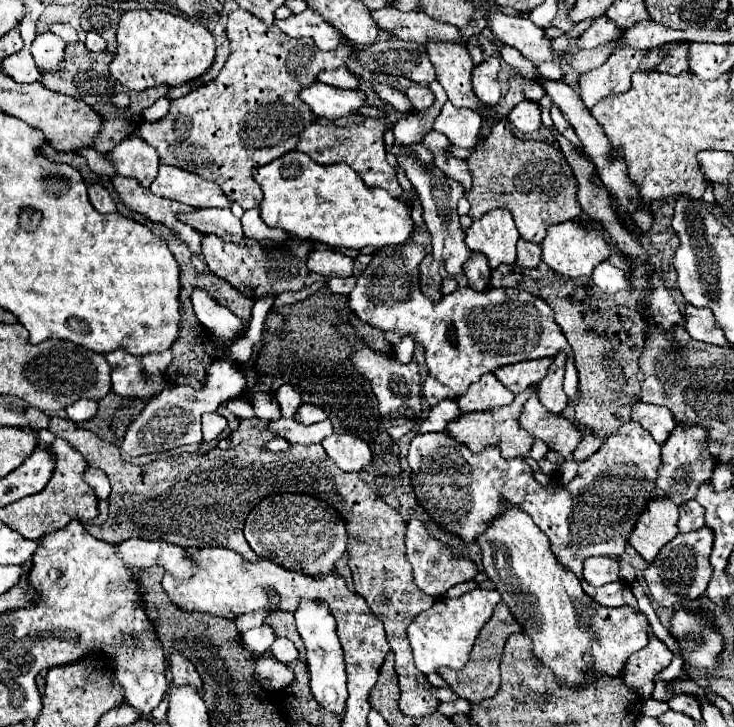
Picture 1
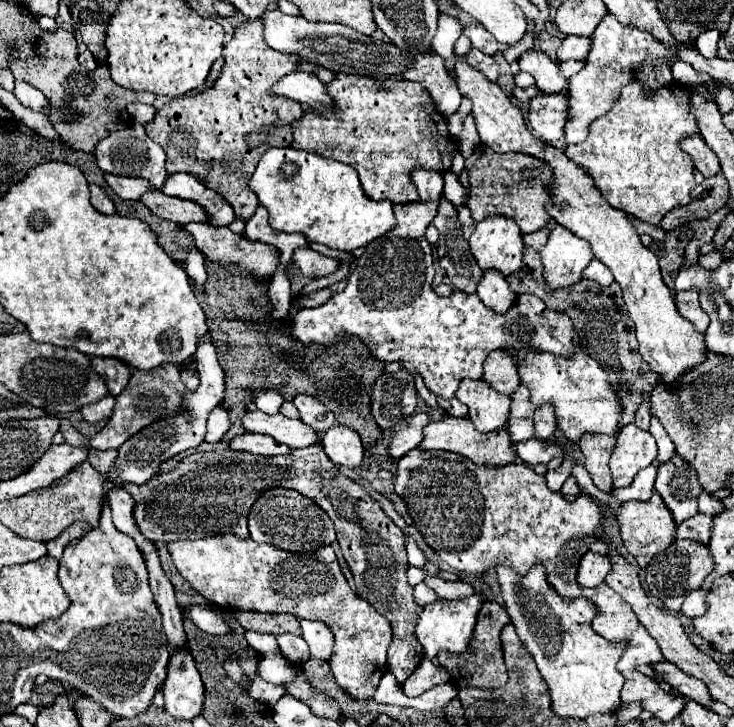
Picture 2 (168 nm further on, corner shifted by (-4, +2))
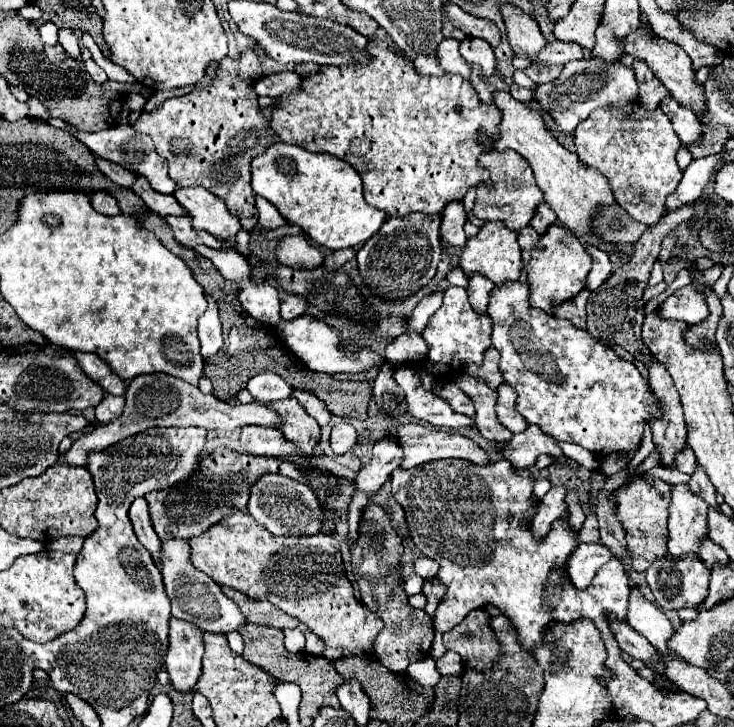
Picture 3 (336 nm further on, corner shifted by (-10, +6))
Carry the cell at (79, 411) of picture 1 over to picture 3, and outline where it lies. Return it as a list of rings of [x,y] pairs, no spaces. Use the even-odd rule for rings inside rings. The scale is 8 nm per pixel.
[[[105,395],[103,401],[95,407],[95,419],[97,419],[97,423],[109,423],[115,417],[119,417],[123,413],[123,405],[125,405],[125,397]]]

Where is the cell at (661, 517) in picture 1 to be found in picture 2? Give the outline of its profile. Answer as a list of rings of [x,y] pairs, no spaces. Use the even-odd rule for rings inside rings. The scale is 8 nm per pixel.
[[[653,493],[653,497],[649,501],[627,501],[617,509],[617,519],[621,523],[621,539],[623,545],[627,547],[627,551],[635,557],[635,561],[639,563],[641,569],[647,567],[647,563],[651,561],[651,557],[655,553],[659,553],[661,549],[669,547],[671,541],[675,539],[675,521],[665,505],[665,501],[661,501],[661,497],[657,493]]]

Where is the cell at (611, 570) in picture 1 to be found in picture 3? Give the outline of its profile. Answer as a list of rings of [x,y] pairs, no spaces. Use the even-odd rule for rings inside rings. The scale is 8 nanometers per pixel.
[[[579,543],[567,559],[567,575],[573,587],[585,589],[597,569],[611,559],[611,551],[601,543]]]

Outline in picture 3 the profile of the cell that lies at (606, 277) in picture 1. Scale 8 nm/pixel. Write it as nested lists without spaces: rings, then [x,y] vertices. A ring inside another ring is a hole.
[[[587,245],[587,253],[593,259],[593,269],[591,269],[589,277],[587,277],[587,289],[595,291],[611,275],[613,267],[611,267],[611,259],[609,259],[607,251],[603,251],[603,249],[595,247],[595,245]]]

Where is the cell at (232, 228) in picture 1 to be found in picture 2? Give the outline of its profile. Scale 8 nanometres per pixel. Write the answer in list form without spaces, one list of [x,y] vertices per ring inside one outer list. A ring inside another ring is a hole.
[[[149,191],[141,201],[157,215],[169,221],[175,221],[177,225],[187,225],[193,221],[199,223],[209,223],[209,215],[205,213],[203,205],[197,205],[195,201],[187,199],[177,199],[177,197],[167,197],[161,191]]]

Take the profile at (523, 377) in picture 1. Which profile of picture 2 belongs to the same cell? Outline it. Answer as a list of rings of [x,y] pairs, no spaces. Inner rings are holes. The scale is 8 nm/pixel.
[[[493,351],[483,363],[483,379],[489,381],[501,393],[513,393],[521,385],[521,377],[517,373],[517,357],[507,351]]]

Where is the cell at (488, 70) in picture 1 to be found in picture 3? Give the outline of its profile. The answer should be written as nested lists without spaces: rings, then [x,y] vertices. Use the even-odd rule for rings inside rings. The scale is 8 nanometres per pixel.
[[[465,37],[459,43],[459,51],[467,63],[483,69],[489,77],[495,73],[495,55],[487,41],[475,39],[475,37]]]

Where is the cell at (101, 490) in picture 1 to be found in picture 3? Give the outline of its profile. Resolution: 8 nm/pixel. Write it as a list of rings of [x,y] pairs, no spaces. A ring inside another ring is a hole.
[[[137,497],[129,509],[129,517],[131,517],[131,523],[135,527],[135,535],[137,539],[147,547],[147,551],[151,551],[153,559],[159,561],[159,545],[161,545],[161,539],[157,537],[153,525],[151,525],[151,519],[149,519],[149,511],[147,511],[147,501],[143,497]]]

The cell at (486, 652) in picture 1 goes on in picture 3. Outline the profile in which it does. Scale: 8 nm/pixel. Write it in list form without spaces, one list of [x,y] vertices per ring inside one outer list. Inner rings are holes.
[[[483,609],[471,611],[455,629],[443,633],[443,645],[461,655],[473,669],[489,669],[499,655],[499,645],[489,627],[489,615]]]

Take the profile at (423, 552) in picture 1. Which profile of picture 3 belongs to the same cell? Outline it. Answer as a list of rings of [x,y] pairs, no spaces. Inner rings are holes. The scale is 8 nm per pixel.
[[[411,563],[401,565],[401,577],[403,577],[403,589],[405,589],[407,595],[421,593],[425,581],[423,581],[415,571],[413,571],[413,565],[411,565]]]

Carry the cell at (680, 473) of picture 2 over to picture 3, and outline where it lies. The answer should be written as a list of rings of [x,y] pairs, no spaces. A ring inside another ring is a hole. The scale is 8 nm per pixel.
[[[675,485],[669,507],[669,555],[675,559],[685,557],[687,553],[697,555],[703,539],[707,539],[707,505],[703,505],[703,499],[695,497],[687,485]]]

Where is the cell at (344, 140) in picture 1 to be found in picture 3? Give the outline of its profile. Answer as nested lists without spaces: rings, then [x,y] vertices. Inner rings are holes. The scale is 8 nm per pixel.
[[[381,39],[367,43],[367,55],[369,63],[321,67],[315,75],[303,79],[297,93],[277,97],[271,113],[275,135],[311,153],[329,153],[347,161],[363,179],[367,205],[383,211],[387,217],[405,217],[413,211],[439,215],[451,201],[461,201],[471,187],[489,183],[489,171],[479,167],[479,155],[491,151],[499,139],[499,107],[483,103],[461,75],[419,75],[407,57],[391,51]],[[481,133],[485,133],[489,145],[481,143]]]

